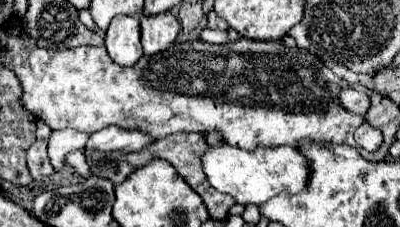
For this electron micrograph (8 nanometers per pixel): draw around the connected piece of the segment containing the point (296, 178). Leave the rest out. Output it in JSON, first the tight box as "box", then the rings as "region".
{"box":[201,140,309,204],"region":[[[221,140],[217,146],[209,146],[209,150],[201,156],[203,172],[209,178],[209,184],[223,194],[235,198],[237,204],[265,204],[269,198],[277,196],[283,190],[301,192],[309,180],[309,164],[307,160],[291,146],[277,148],[255,148],[243,150]]]}

